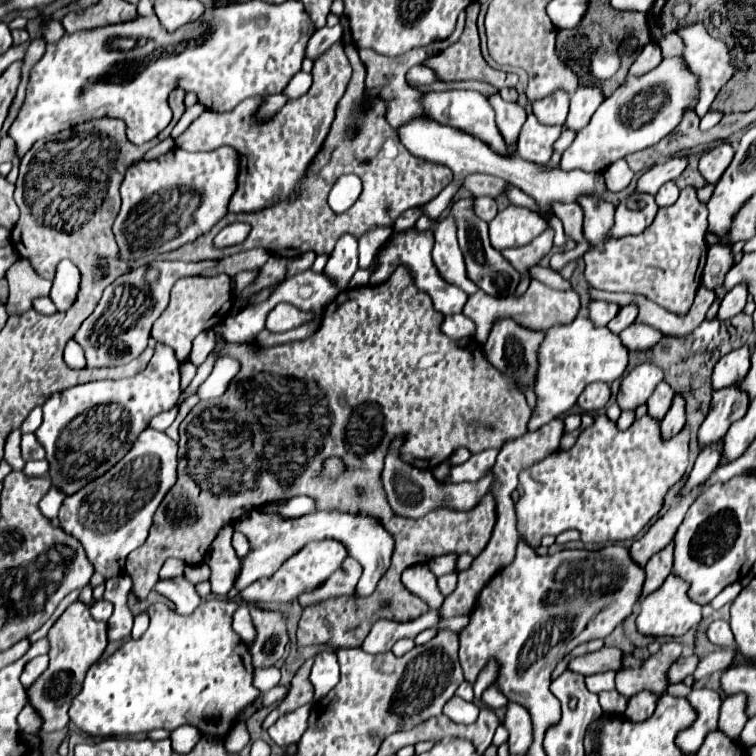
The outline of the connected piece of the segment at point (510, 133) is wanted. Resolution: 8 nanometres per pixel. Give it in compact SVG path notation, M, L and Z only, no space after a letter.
M493 95L491 97L491 105L495 109L495 119L499 125L501 135L505 137L505 141L513 143L519 137L519 131L525 123L525 109L517 103L507 103L501 99L501 95Z

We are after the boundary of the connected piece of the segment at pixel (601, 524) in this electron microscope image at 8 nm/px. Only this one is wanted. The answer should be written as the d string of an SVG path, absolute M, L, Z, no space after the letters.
M605 413L597 415L593 425L583 429L577 437L577 443L569 449L557 449L549 453L543 461L525 467L519 473L519 483L523 485L523 497L517 501L517 529L531 547L539 547L539 539L543 535L557 537L567 529L577 529L581 533L583 543L613 543L633 539L653 515L663 507L667 491L683 479L689 461L689 429L687 425L671 439L661 437L659 421L643 415L635 419L635 423L619 431L617 423L613 423Z

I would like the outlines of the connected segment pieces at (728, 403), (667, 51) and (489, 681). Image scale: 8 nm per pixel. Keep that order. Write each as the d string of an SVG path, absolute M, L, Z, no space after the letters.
M737 385L715 391L709 415L699 429L701 445L709 445L725 437L727 429L747 413L747 405L749 397Z
M667 33L667 37L663 37L657 43L661 43L663 57L675 57L675 55L681 57L683 41L679 41L679 37L675 33Z
M495 659L487 661L487 665L485 665L482 671L479 671L479 675L477 675L479 679L473 683L475 703L477 703L477 705L481 703L481 695L483 695L483 691L495 683L497 673L499 673L499 665L497 665Z

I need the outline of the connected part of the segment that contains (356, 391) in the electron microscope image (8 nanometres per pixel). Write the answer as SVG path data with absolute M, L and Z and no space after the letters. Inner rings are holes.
M397 269L391 275L391 281L385 281L383 285L347 287L333 301L335 303L327 305L323 321L311 337L275 347L275 367L273 349L235 343L225 345L221 355L235 357L241 363L241 371L231 381L225 395L205 403L203 409L211 413L211 419L215 417L215 421L185 419L183 425L191 425L191 421L197 421L203 425L203 429L207 429L207 433L191 431L191 427L185 427L187 431L179 431L181 439L177 483L161 501L147 541L127 557L125 571L133 579L133 591L137 597L145 599L147 593L155 587L155 583L159 581L159 569L165 559L175 557L185 561L187 565L203 563L211 541L217 537L219 529L225 523L235 523L241 515L287 495L307 495L313 499L323 497L325 487L329 487L331 483L321 477L321 469L323 463L331 457L343 459L345 465L351 467L351 503L315 503L315 511L339 509L345 513L361 513L363 509L363 515L377 517L391 533L395 539L395 548L387 575L379 579L377 589L369 597L333 597L303 609L303 617L297 629L299 645L331 645L335 649L361 647L375 621L411 621L429 609L423 599L415 597L403 585L401 574L404 569L414 564L427 563L431 557L439 557L445 553L469 553L477 557L485 549L497 521L495 497L491 493L487 493L481 503L469 511L437 509L419 519L405 519L395 515L387 503L381 482L383 459L387 453L387 443L391 443L391 439L401 433L405 433L405 443L401 447L403 461L427 471L447 461L457 447L467 447L471 453L481 453L491 447L501 449L505 441L527 433L531 409L523 393L515 387L511 377L499 373L485 359L481 345L475 339L453 341L439 331L443 315L433 309L433 301L431 297L427 297L427 293L411 285L407 269ZM411 317L415 317L415 329L407 331L407 319ZM429 353L437 353L439 361L425 371L417 371L419 359ZM355 411L361 421L357 421L355 417L355 427L349 427L349 419Z

